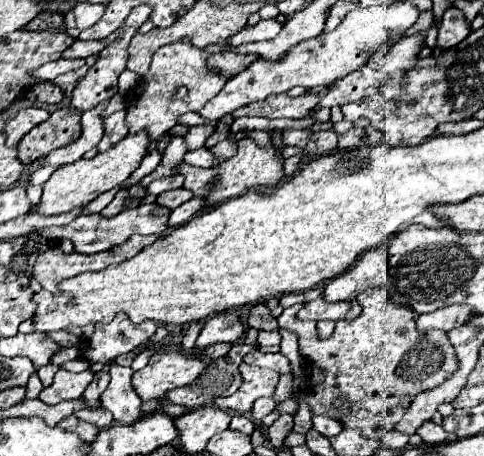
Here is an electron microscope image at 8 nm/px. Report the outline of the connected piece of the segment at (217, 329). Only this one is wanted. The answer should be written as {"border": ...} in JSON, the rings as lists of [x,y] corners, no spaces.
{"border":[[[228,310],[224,314],[214,314],[212,318],[206,320],[206,324],[196,340],[196,346],[206,348],[216,342],[232,342],[234,344],[242,334],[244,334],[244,326],[238,318],[238,312]]]}

